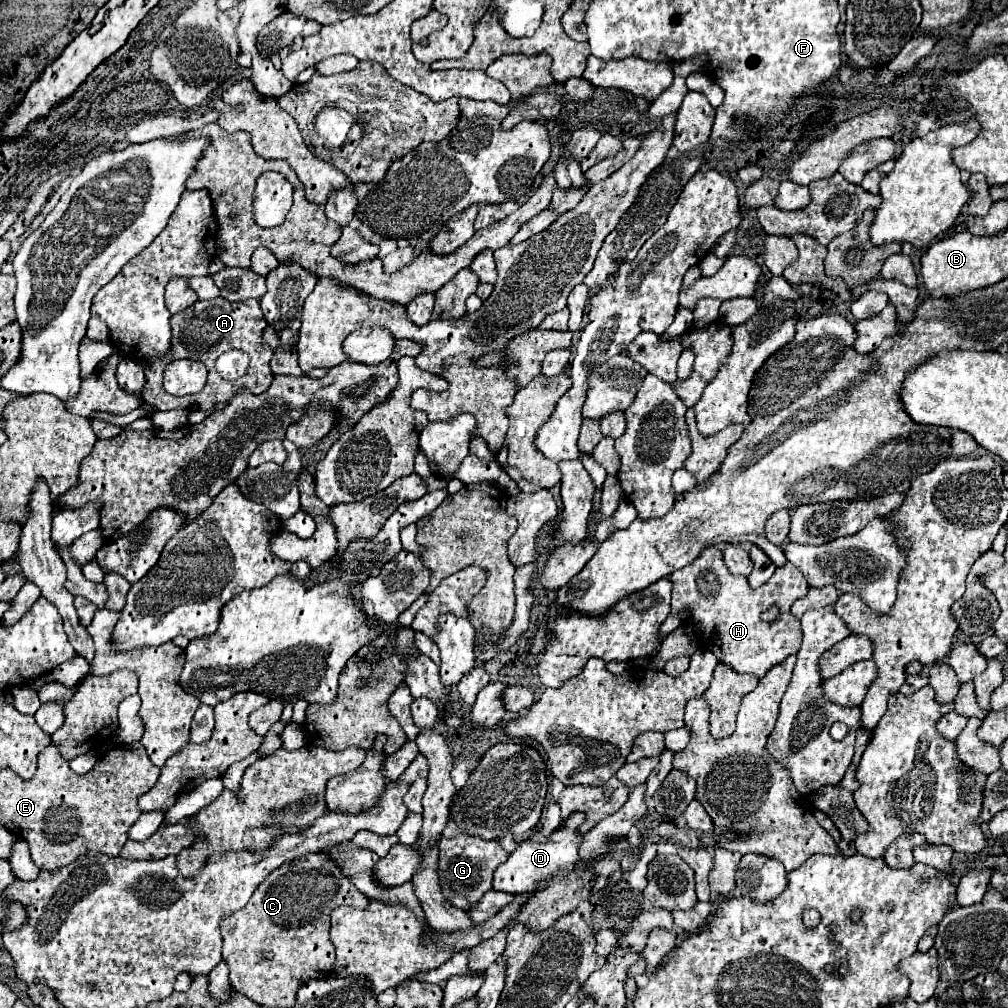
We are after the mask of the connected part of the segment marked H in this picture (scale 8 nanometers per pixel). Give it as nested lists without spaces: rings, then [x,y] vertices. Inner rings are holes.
[[[709,546],[695,562],[673,572],[669,580],[673,582],[671,614],[685,610],[685,620],[697,624],[697,632],[703,636],[709,634],[703,646],[711,650],[721,664],[727,664],[735,672],[749,672],[761,678],[775,664],[781,664],[787,656],[799,652],[803,632],[801,622],[791,614],[791,606],[797,598],[807,596],[811,586],[791,562],[777,568],[771,580],[761,588],[751,588],[745,576],[733,576],[727,570],[721,548]],[[771,606],[779,608],[779,618],[773,622],[761,622],[761,614]]]

